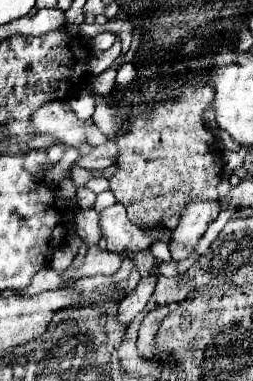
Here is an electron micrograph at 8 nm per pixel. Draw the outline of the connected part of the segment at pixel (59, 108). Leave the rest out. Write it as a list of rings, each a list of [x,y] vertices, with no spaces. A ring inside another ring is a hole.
[[[67,100],[49,102],[47,106],[41,106],[33,114],[33,126],[37,134],[53,134],[67,146],[77,146],[87,140],[85,124],[93,122],[92,119],[81,122],[72,111]]]

